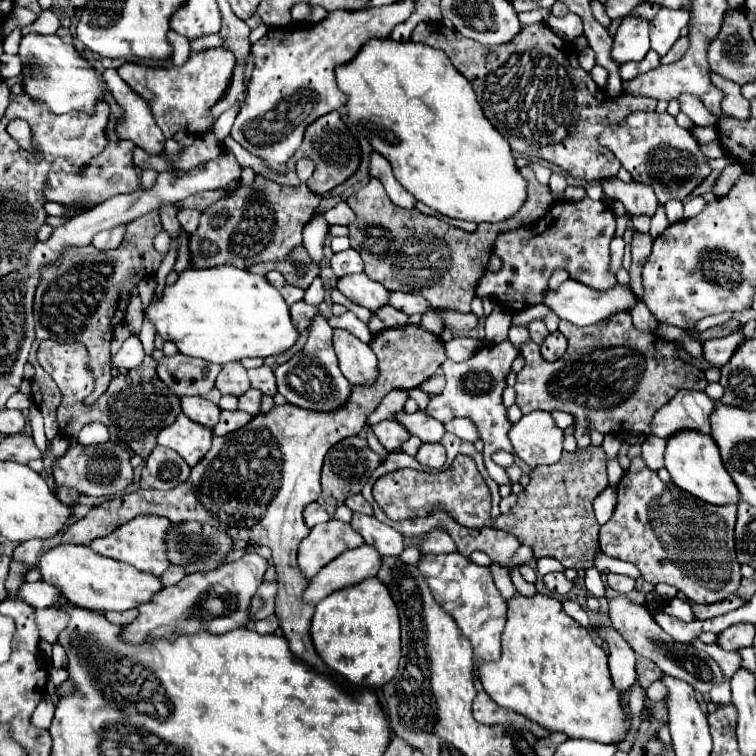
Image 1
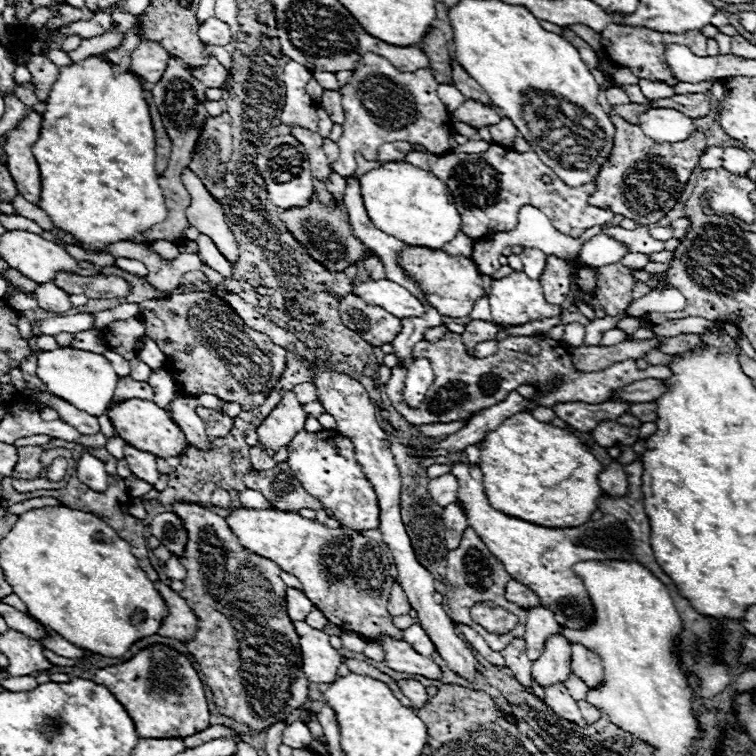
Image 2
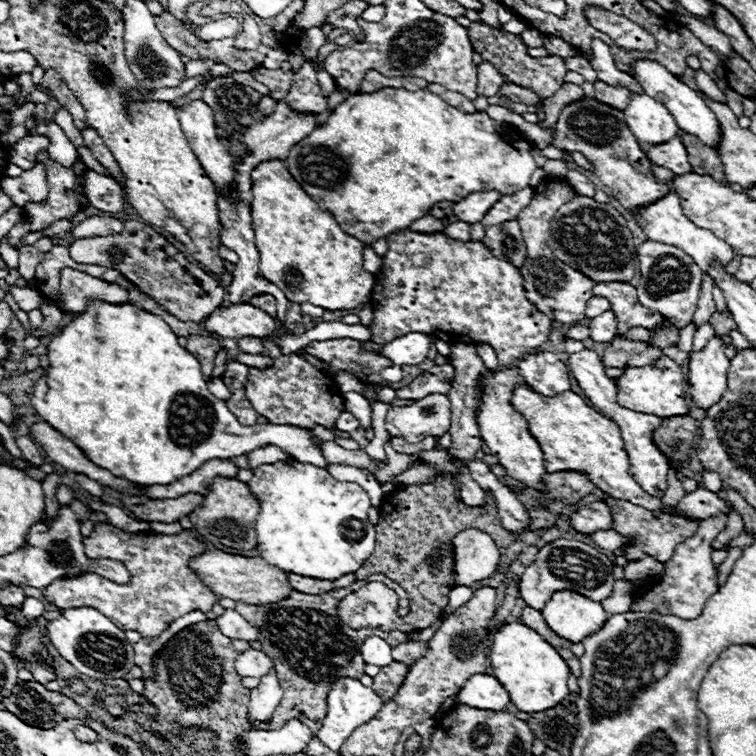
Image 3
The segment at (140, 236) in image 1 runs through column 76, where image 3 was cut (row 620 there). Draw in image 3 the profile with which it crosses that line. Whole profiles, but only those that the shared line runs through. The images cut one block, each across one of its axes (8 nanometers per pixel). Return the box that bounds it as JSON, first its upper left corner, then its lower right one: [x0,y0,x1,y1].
[234,574,406,734]

